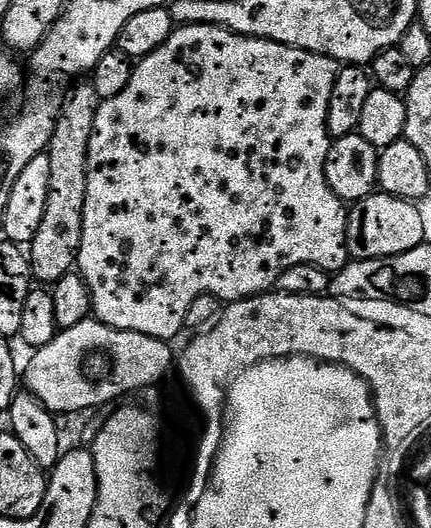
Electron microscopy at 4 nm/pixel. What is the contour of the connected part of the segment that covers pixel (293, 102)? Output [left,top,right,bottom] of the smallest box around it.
[76,24,351,341]

